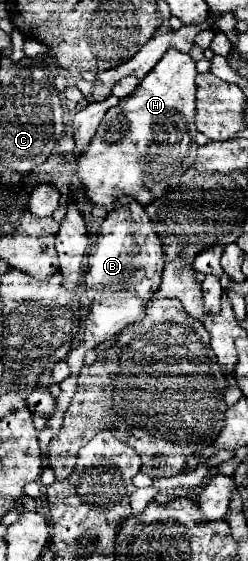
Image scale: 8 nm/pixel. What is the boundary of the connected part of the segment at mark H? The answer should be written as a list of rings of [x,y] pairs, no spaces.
[[[168,51],[158,65],[142,79],[138,85],[138,91],[130,95],[130,99],[122,99],[120,105],[112,107],[96,135],[92,137],[88,149],[84,149],[78,155],[78,179],[90,197],[92,203],[104,207],[106,211],[114,209],[114,201],[120,195],[132,195],[138,199],[138,203],[148,205],[154,199],[162,197],[166,189],[174,183],[180,181],[182,173],[188,171],[196,159],[196,125],[194,125],[194,115],[196,115],[196,63],[190,55],[182,55],[180,51]]]

